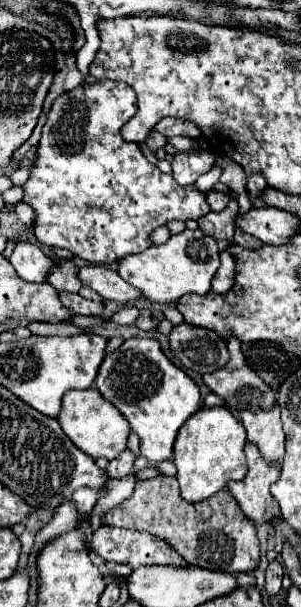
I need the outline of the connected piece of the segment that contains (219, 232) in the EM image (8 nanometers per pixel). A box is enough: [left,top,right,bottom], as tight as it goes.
[198,198,238,244]

